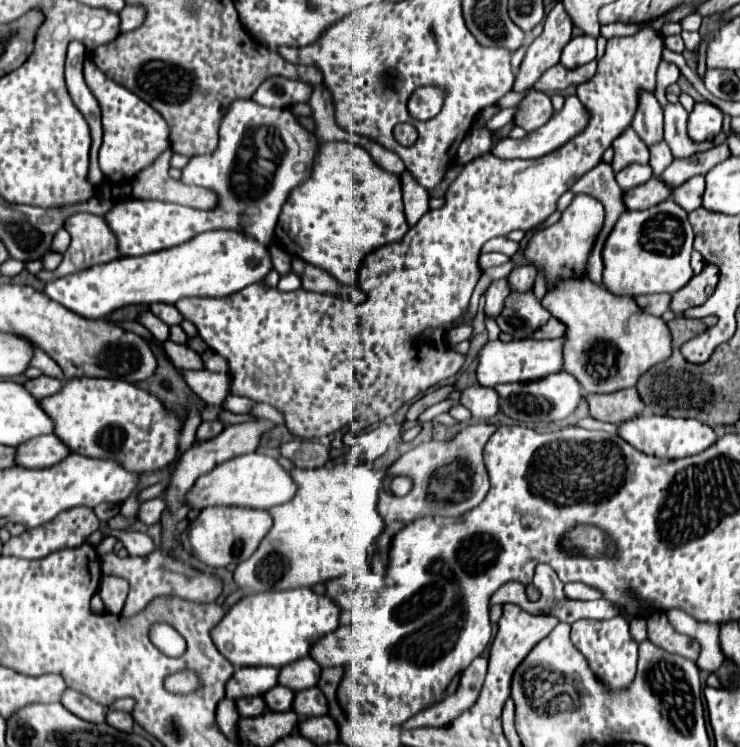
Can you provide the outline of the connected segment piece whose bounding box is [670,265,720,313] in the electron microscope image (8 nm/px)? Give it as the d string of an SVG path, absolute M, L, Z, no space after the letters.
M704 265L702 273L694 275L690 285L686 285L676 295L672 295L670 309L674 313L682 313L688 307L702 305L714 293L714 289L718 285L718 277L720 277L720 269L716 265Z

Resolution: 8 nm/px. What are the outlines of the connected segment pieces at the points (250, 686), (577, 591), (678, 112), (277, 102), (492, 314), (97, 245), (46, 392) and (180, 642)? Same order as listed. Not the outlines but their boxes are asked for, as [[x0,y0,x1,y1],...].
[[226,667,280,701],[564,583,600,601],[664,103,712,159],[252,77,306,107],[486,279,510,321],[38,213,118,281],[26,375,62,399],[150,621,186,657]]

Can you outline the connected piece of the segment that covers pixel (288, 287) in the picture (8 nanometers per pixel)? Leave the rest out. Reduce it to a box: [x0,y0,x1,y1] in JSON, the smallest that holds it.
[278,271,302,291]

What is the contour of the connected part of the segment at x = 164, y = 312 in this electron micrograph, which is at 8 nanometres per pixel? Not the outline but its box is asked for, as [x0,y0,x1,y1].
[150,303,182,325]

